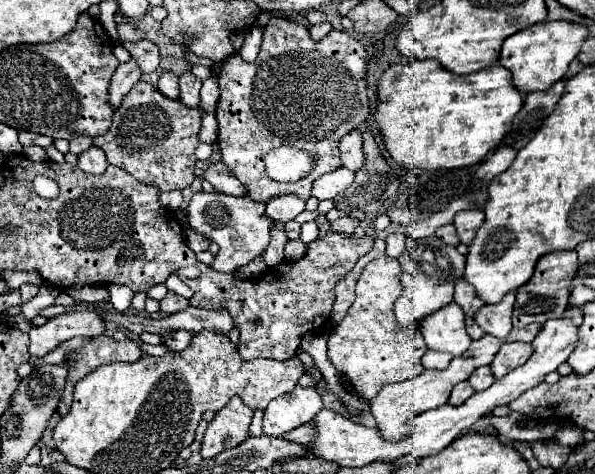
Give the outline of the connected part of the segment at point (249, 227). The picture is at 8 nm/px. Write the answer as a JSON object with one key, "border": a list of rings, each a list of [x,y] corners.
{"border":[[[198,192],[188,204],[188,224],[208,240],[220,246],[218,256],[212,262],[216,272],[234,274],[238,268],[246,266],[250,260],[262,256],[270,242],[270,230],[274,220],[266,216],[266,202],[254,202],[250,196],[236,198],[220,192]]]}

